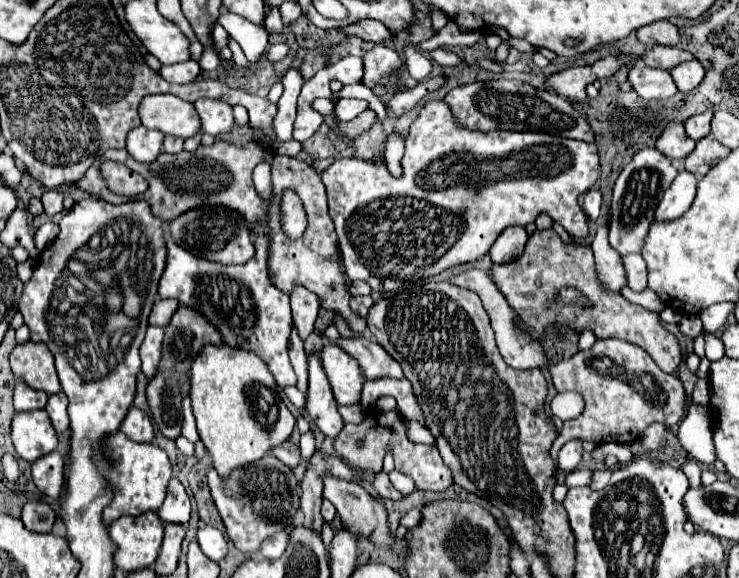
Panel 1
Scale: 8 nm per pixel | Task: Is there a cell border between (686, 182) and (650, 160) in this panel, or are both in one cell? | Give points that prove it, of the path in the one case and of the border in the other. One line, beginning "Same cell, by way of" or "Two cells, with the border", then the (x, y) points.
Two cells, with the border (654, 220), (656, 208), (659, 206), (665, 191), (667, 191), (678, 175), (679, 168)

